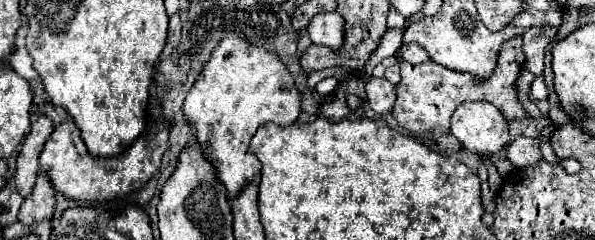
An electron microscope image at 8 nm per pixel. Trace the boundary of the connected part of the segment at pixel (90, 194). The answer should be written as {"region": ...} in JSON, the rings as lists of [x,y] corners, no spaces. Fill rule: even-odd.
{"region":[[[72,120],[54,128],[40,154],[40,168],[50,178],[52,188],[68,200],[82,202],[112,202],[138,192],[158,172],[160,158],[168,148],[169,129],[158,128],[148,120],[148,130],[128,148],[128,152],[114,158],[92,158],[80,138],[80,130]],[[114,164],[114,166],[112,166]]]}

